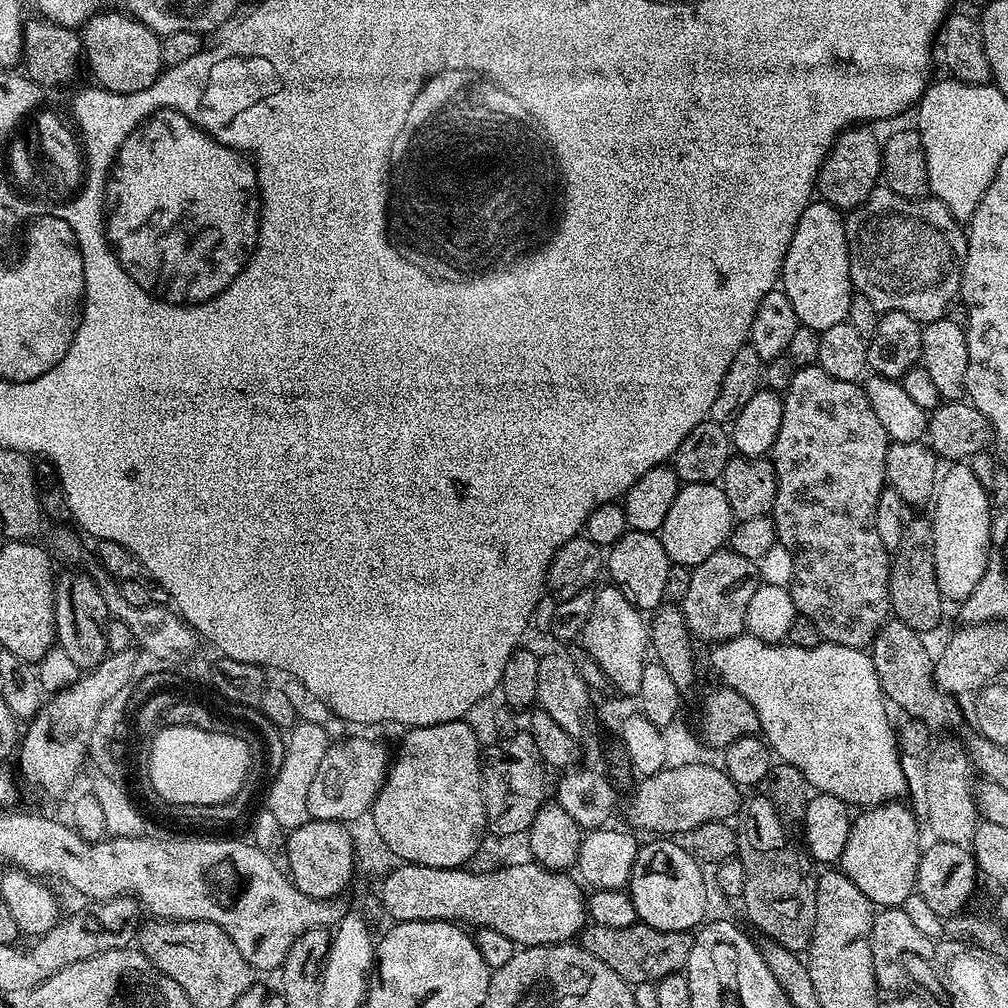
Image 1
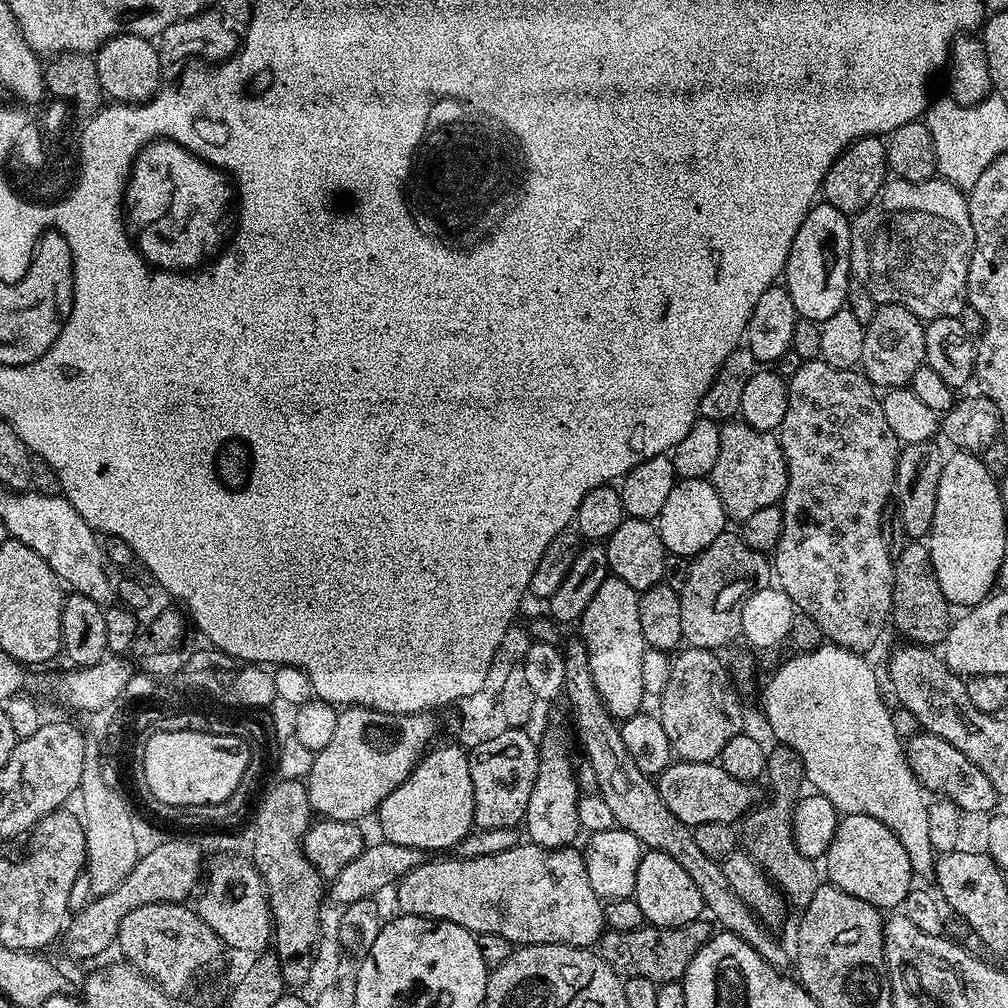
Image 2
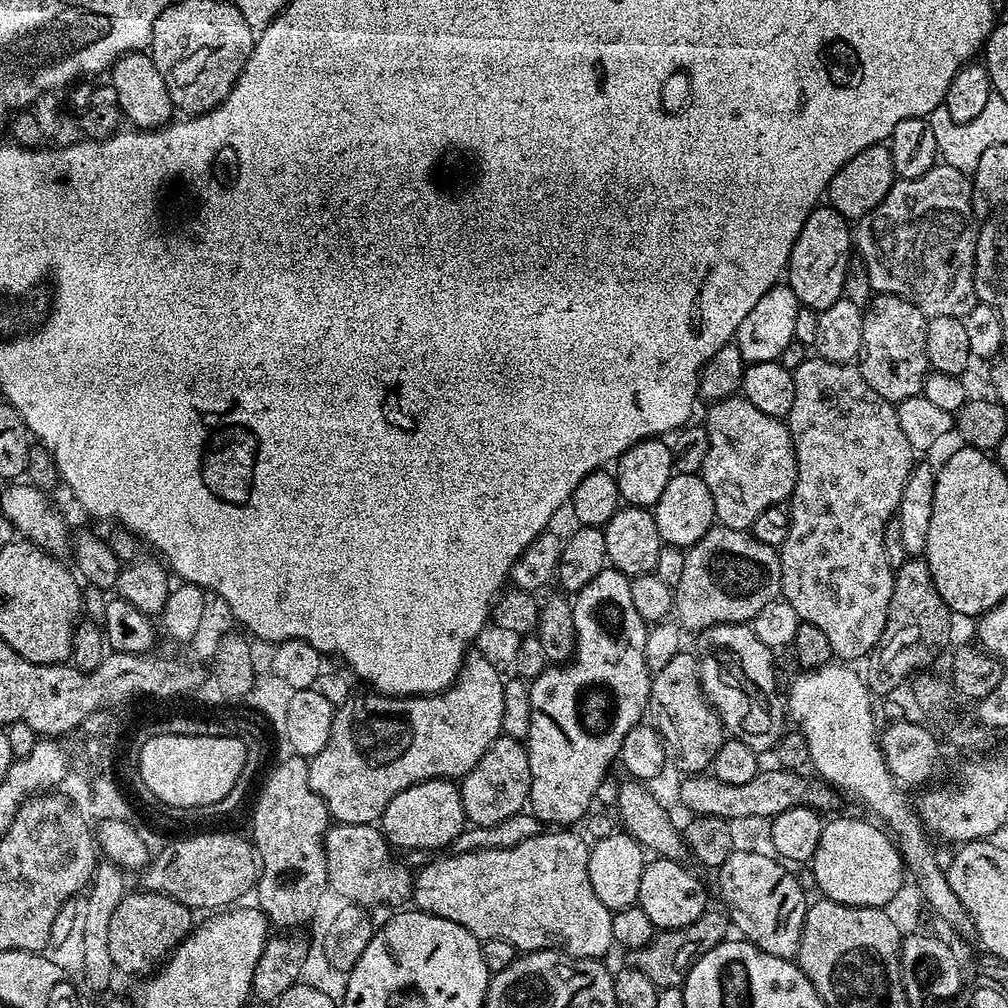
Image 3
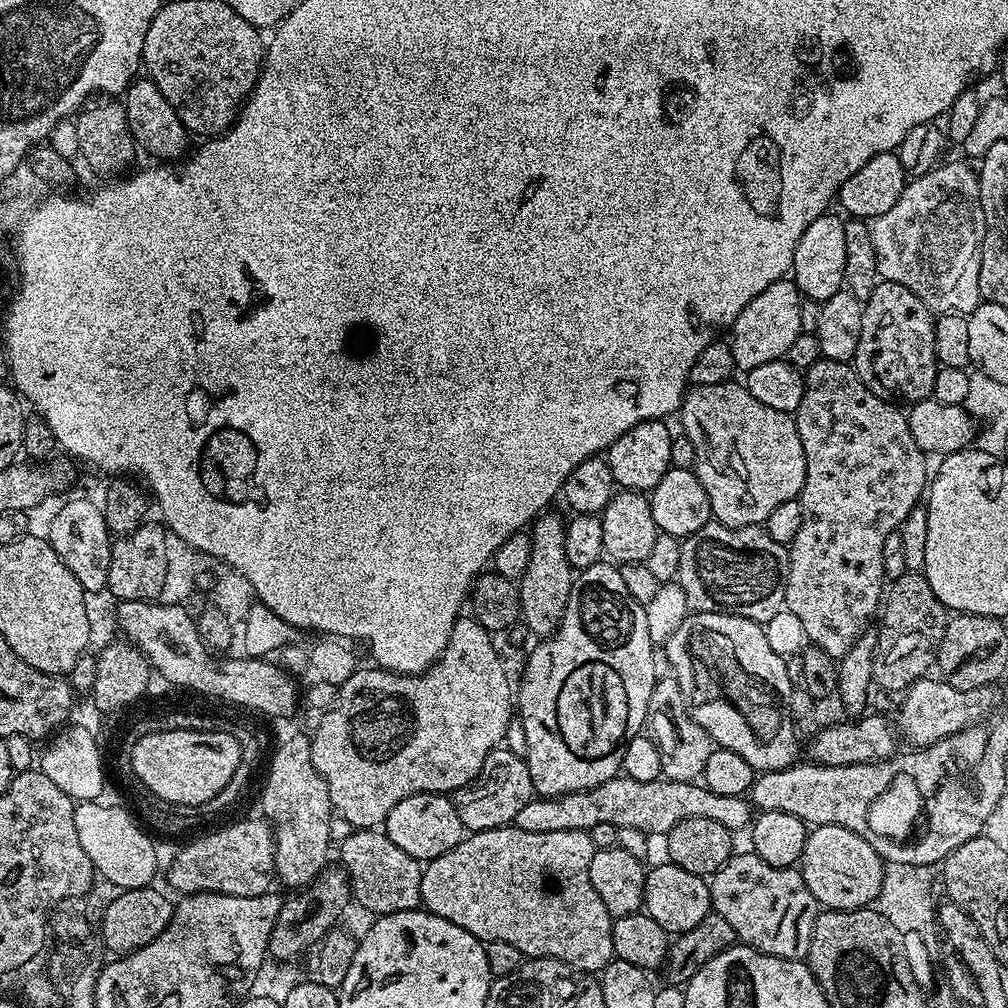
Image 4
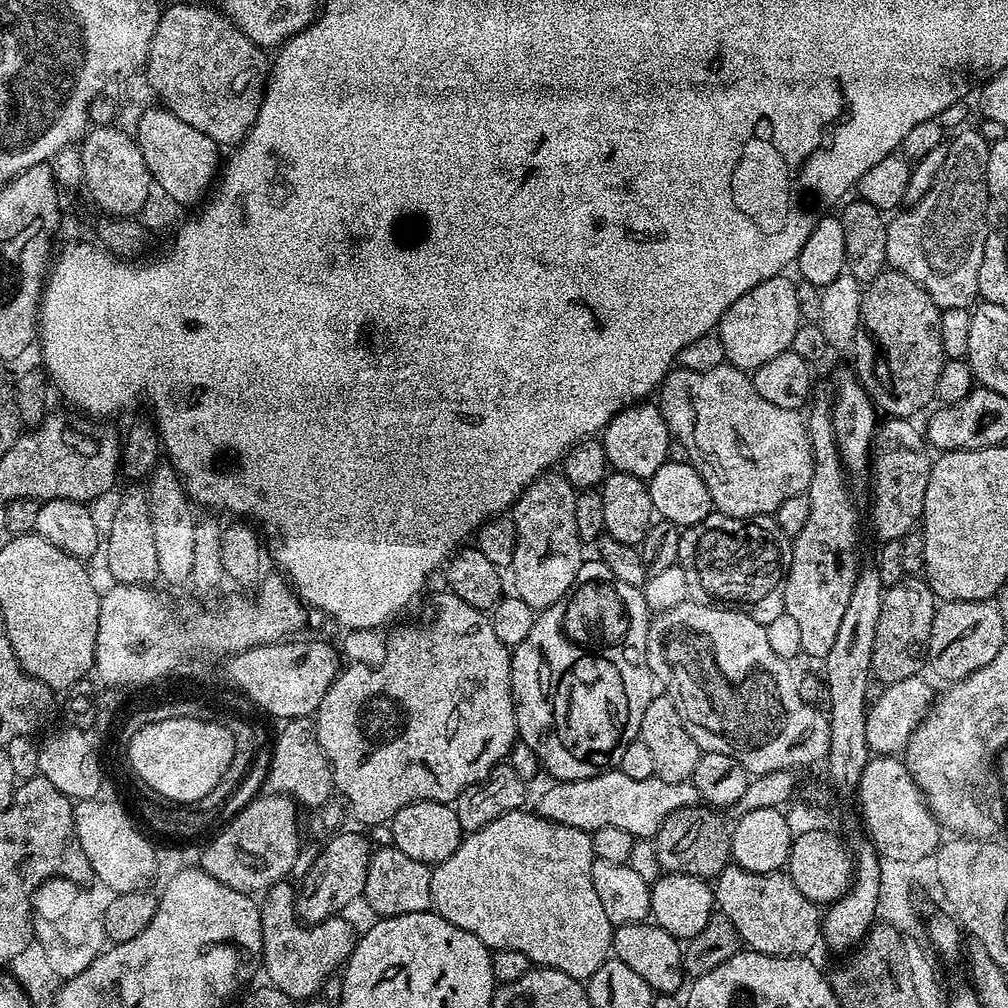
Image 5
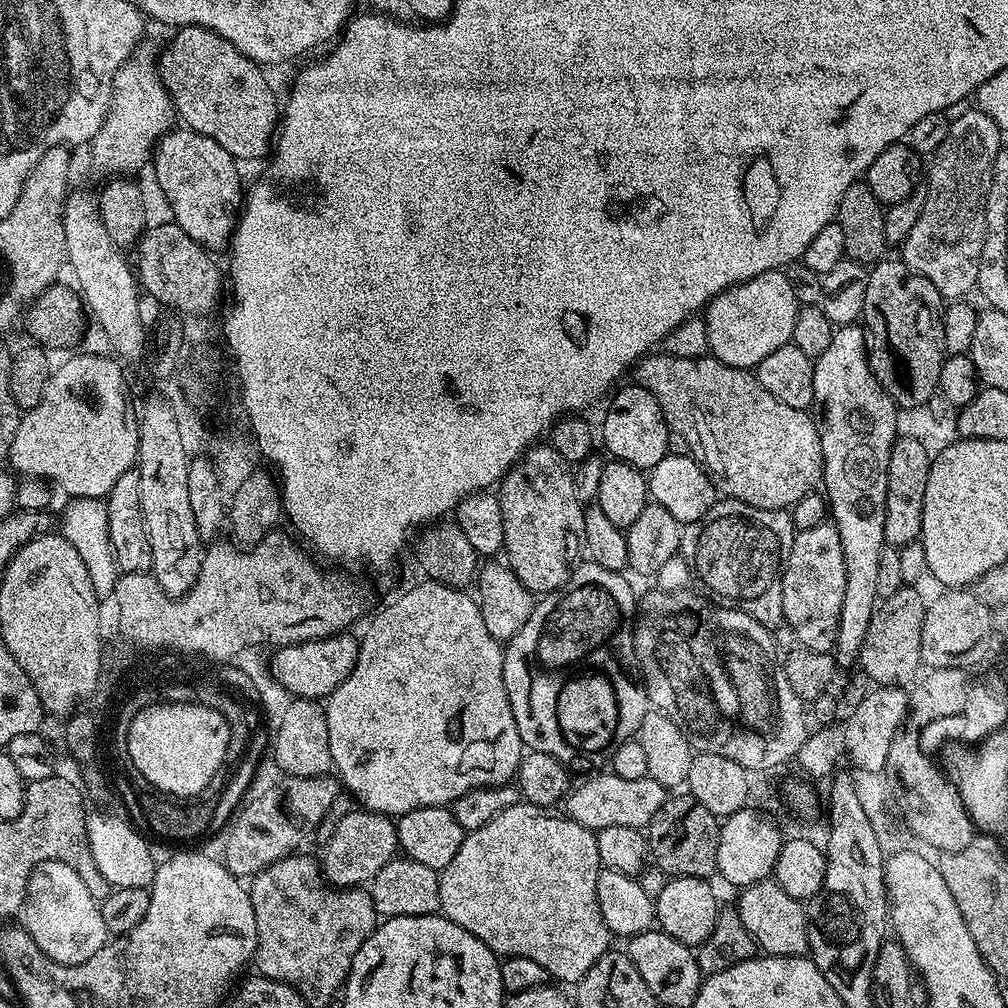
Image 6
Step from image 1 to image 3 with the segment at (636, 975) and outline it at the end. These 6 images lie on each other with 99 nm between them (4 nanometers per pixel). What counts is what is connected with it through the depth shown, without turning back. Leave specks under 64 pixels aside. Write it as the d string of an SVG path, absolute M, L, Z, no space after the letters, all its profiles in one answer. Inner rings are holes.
M709 910L694 922L690 922L690 926L657 931L649 944L631 949L627 953L626 964L627 967L638 970L638 974L646 974L646 978L650 978L650 982L654 982L657 989L679 988L698 962L698 958L702 958L702 954L710 954L714 946L724 943L729 936L730 921L727 915L723 911Z

